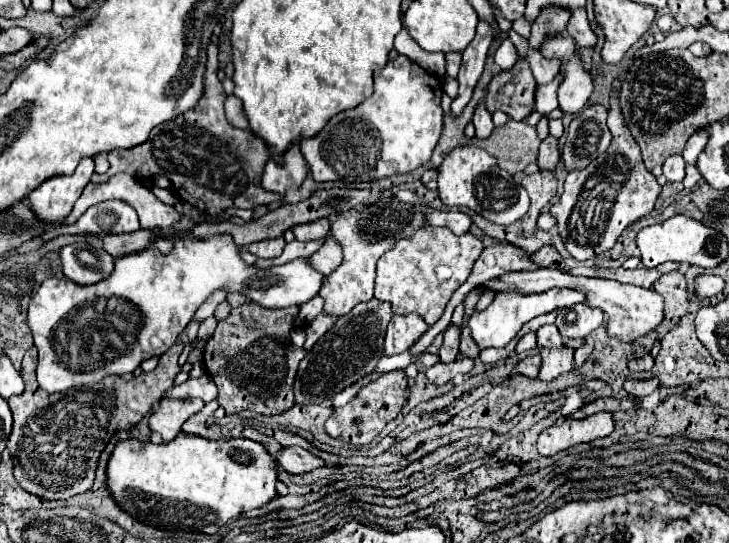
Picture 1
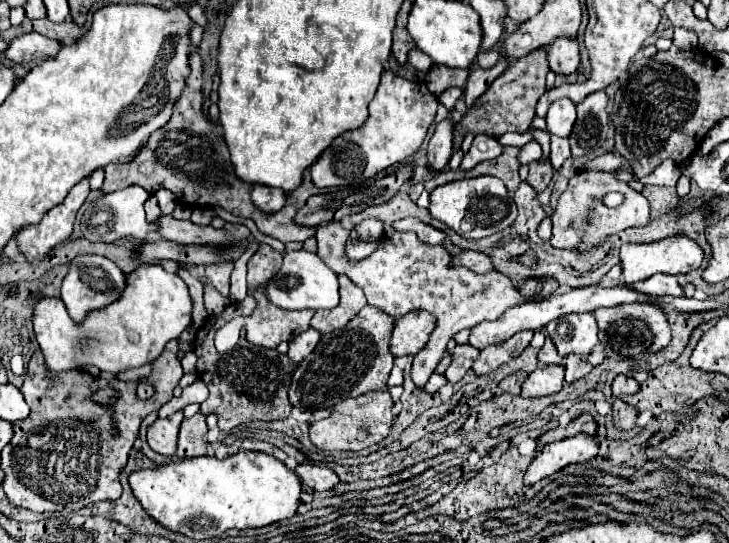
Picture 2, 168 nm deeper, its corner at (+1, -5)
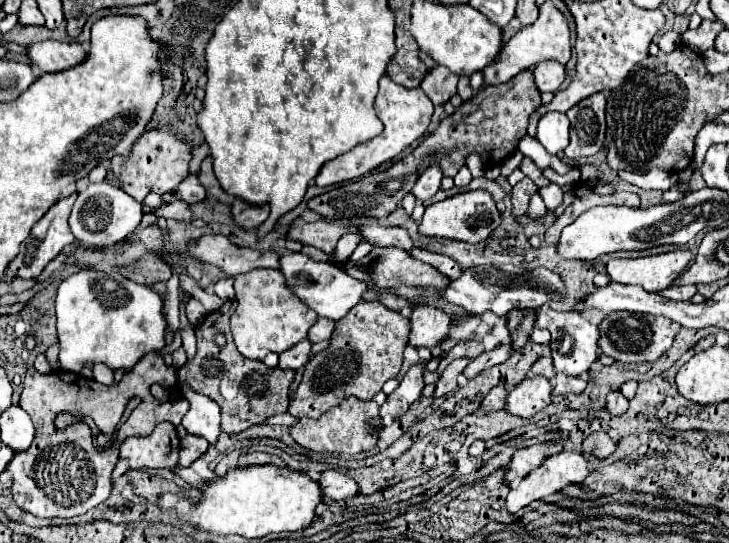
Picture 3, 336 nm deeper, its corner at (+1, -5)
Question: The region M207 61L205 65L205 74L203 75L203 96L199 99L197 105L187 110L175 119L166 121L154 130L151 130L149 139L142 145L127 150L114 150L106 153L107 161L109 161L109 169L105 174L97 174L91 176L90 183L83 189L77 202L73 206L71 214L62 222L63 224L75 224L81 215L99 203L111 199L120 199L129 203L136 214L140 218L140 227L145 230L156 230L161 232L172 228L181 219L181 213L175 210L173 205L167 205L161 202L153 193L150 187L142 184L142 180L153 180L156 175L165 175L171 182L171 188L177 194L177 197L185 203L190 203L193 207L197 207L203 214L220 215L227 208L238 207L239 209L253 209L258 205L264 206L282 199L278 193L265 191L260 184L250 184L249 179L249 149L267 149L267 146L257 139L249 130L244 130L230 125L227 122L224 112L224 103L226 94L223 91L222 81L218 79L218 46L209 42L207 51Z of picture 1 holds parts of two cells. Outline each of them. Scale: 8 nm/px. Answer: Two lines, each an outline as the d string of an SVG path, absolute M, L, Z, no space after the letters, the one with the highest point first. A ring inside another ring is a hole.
M209 42L203 96L197 105L175 119L166 121L151 130L149 139L142 145L127 150L106 153L109 169L105 174L91 176L90 183L104 183L119 172L136 177L137 180L153 180L156 175L165 175L177 197L197 207L203 214L220 215L227 208L253 209L282 199L278 193L265 191L260 184L250 184L249 149L267 149L249 130L230 125L224 112L226 94L218 79L218 46Z
M119 172L118 175L113 175L113 177L109 178L108 181L104 183L88 183L83 189L82 195L80 195L77 202L75 202L71 214L69 214L62 223L73 225L89 207L111 199L120 199L129 203L129 206L135 209L136 214L140 218L140 227L145 230L156 230L158 232L167 230L172 228L172 225L175 225L182 217L181 213L178 213L173 205L167 205L157 199L151 192L150 187L144 186L136 177Z

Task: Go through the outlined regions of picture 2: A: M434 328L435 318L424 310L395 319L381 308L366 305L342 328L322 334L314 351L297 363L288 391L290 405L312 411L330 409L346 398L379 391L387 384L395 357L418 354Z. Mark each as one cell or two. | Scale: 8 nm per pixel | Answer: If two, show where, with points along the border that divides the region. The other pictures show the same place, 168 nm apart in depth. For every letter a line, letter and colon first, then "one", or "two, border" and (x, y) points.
A: two, border (395, 319), (388, 342), (389, 351), (394, 357)

